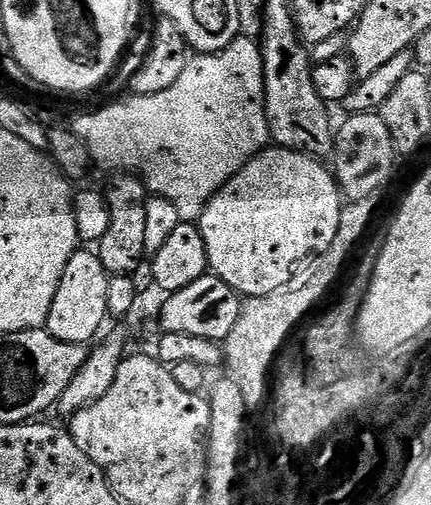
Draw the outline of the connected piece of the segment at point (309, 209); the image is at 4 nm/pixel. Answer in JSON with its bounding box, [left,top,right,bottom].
[197,148,345,299]

